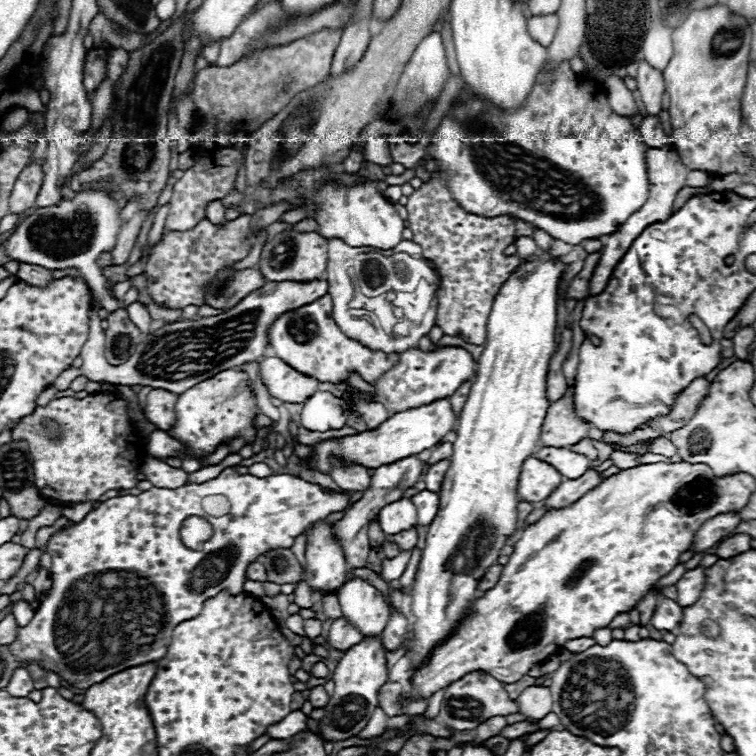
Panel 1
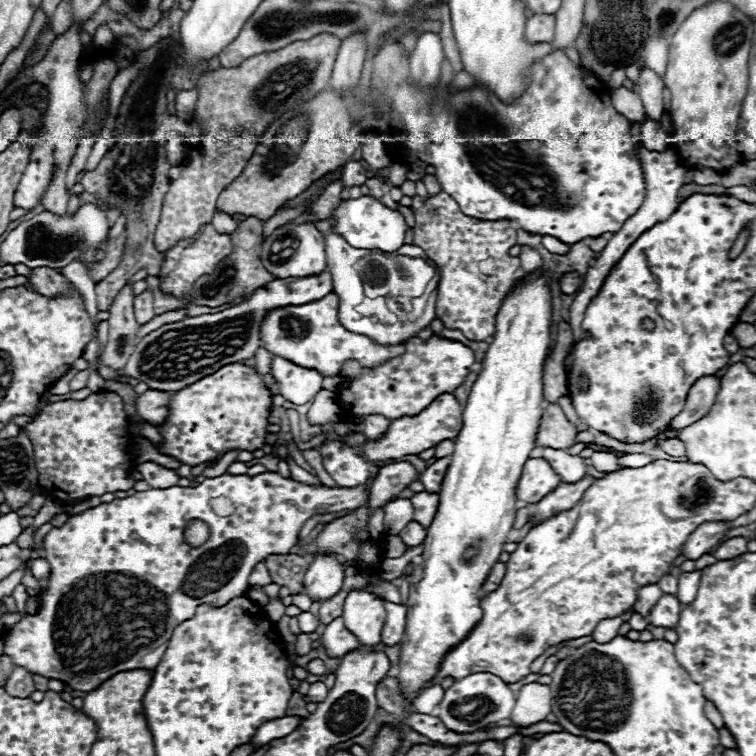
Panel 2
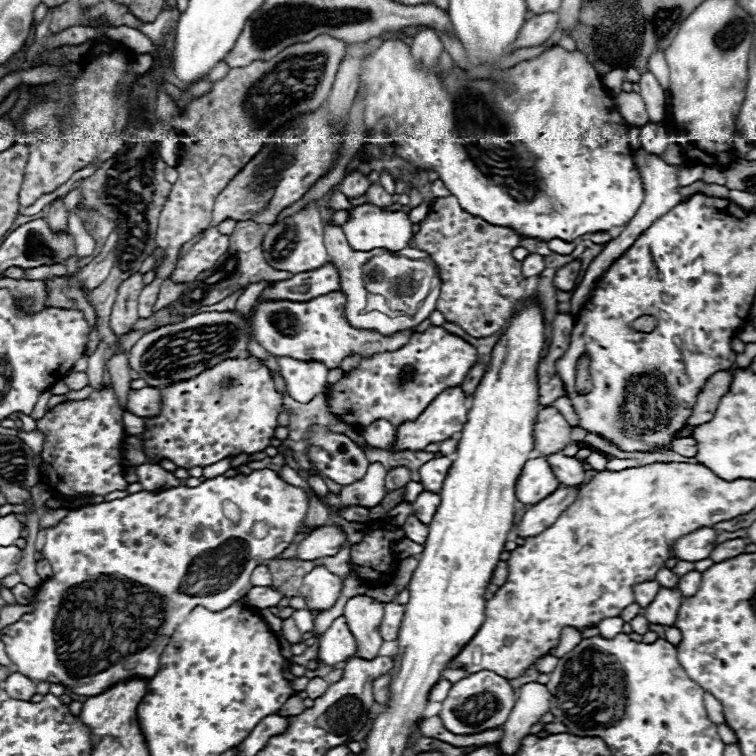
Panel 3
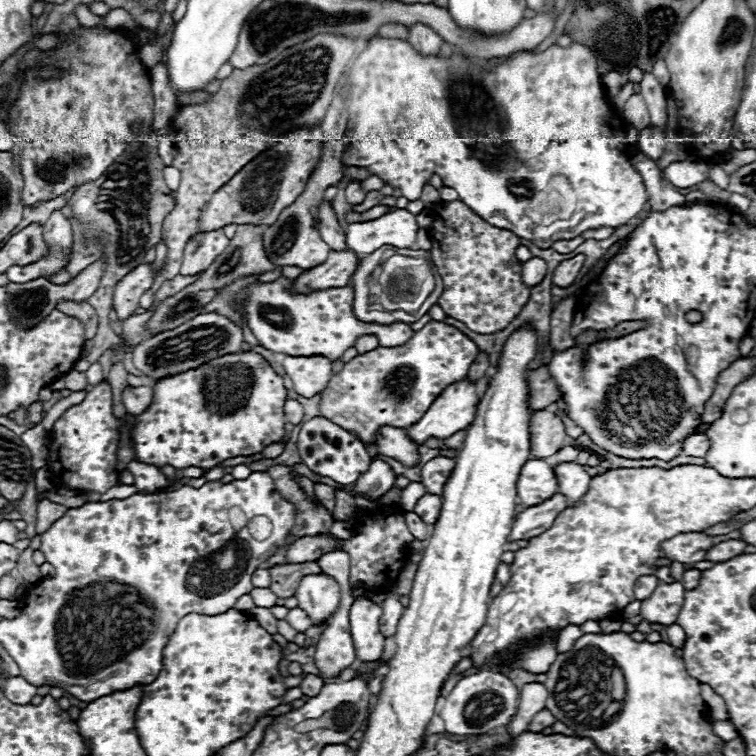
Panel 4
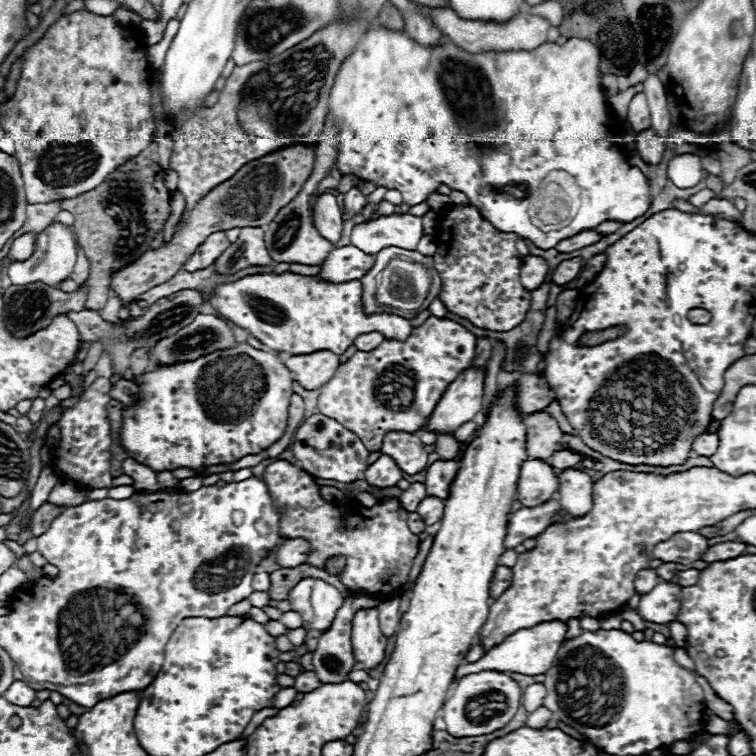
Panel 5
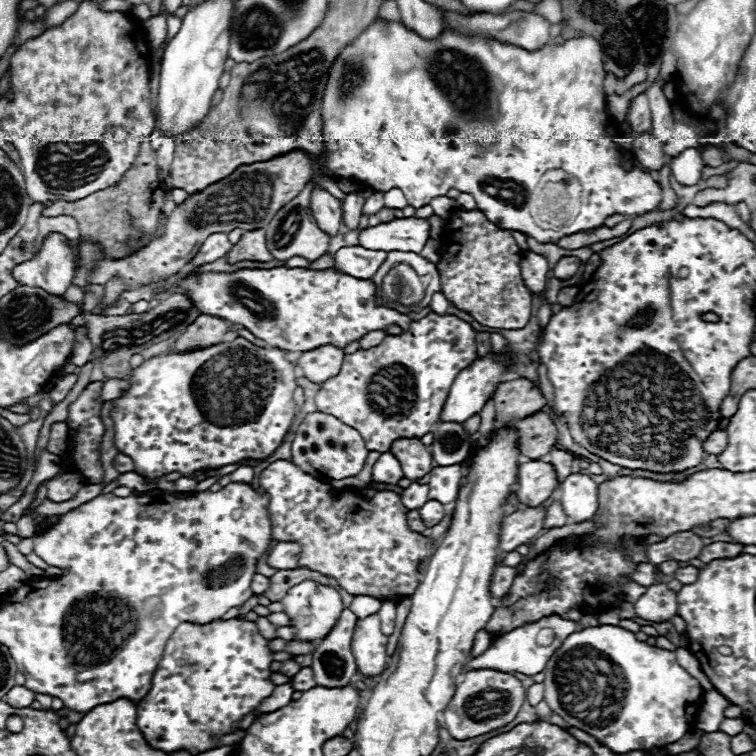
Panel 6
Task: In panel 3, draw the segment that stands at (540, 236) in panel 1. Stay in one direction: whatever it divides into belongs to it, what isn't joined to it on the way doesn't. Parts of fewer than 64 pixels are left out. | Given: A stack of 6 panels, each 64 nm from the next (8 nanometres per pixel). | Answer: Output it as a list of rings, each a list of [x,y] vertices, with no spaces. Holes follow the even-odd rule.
[[[550,240],[548,248],[556,254],[570,254],[576,248],[576,242],[564,242],[564,240]]]

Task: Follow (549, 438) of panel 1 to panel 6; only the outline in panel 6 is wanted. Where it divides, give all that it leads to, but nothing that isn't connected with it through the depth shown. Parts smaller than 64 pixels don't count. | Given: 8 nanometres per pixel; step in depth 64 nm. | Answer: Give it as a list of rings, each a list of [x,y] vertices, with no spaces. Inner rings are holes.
[[[536,412],[532,416],[526,416],[526,418],[518,420],[514,426],[518,430],[520,454],[528,456],[532,460],[554,450],[554,446],[558,442],[556,426],[550,420],[550,416],[544,412]]]

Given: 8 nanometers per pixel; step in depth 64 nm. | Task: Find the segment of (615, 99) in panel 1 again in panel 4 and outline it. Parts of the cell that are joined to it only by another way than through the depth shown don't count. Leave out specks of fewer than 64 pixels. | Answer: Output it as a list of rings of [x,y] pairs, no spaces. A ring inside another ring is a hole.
[[[642,94],[630,96],[630,100],[624,104],[624,118],[626,118],[636,130],[650,128],[650,114],[648,114],[648,108],[646,108],[646,102],[644,102]]]

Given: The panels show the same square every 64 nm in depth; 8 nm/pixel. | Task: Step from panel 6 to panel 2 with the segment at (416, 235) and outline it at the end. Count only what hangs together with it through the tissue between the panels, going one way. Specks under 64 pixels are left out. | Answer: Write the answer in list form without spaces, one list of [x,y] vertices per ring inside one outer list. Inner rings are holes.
[[[362,196],[358,200],[344,200],[332,216],[338,220],[338,224],[332,230],[342,234],[352,248],[364,248],[364,250],[378,248],[382,252],[396,252],[404,244],[404,236],[408,230],[408,224],[400,212],[386,208],[372,196]]]

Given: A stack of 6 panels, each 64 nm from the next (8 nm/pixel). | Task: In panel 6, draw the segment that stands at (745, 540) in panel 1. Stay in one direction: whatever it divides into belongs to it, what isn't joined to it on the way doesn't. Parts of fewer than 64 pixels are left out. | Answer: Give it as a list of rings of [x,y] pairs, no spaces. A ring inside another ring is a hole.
[[[714,542],[714,544],[708,544],[706,548],[702,548],[698,560],[702,562],[712,562],[712,560],[718,560],[718,558],[734,558],[742,552],[742,544],[732,544],[732,542]]]

